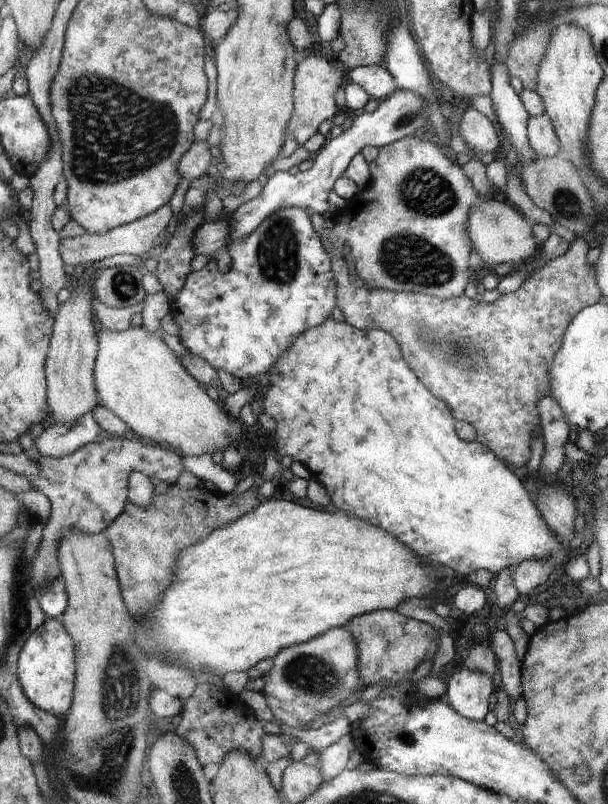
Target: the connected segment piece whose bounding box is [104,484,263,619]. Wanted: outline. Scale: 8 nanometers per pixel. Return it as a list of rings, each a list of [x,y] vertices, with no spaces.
[[[176,484],[168,485],[167,493],[154,492],[153,501],[147,507],[136,506],[128,500],[124,512],[104,533],[112,545],[121,595],[131,616],[140,619],[141,615],[146,615],[157,606],[163,592],[175,580],[181,550],[203,541],[217,527],[226,526],[252,512],[262,501],[256,489],[245,491],[232,499],[222,492],[198,486],[180,489]]]

